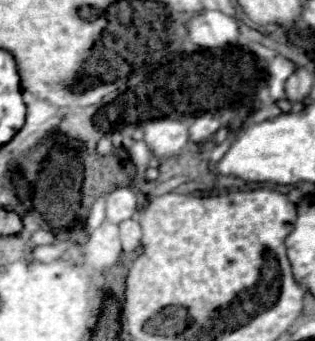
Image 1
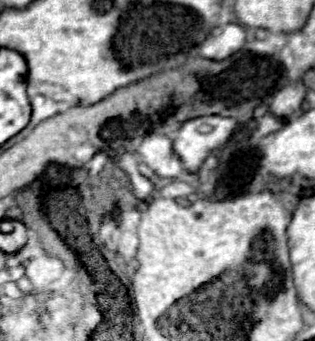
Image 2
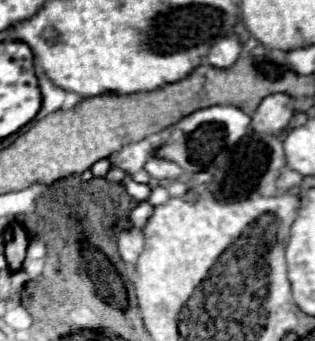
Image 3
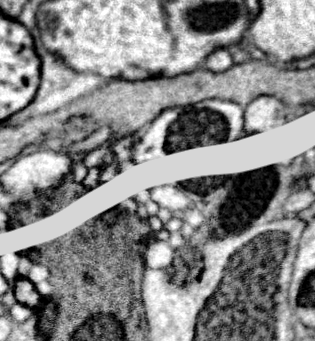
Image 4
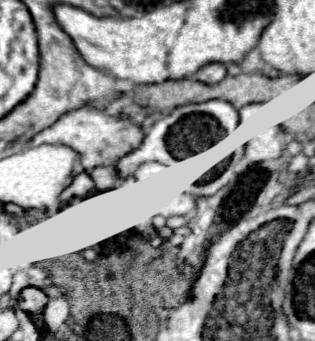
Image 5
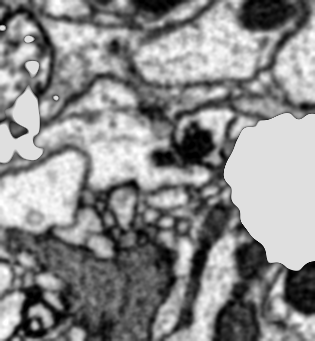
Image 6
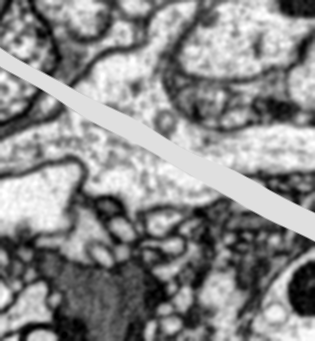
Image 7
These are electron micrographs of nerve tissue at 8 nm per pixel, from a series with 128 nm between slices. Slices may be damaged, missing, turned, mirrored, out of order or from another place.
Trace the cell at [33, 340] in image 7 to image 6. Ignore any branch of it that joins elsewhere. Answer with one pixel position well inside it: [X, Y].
[47, 318]

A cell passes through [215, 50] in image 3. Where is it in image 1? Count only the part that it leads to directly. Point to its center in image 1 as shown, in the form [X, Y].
[211, 30]

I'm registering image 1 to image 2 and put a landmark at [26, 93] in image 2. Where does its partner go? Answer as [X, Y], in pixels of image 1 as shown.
[27, 92]

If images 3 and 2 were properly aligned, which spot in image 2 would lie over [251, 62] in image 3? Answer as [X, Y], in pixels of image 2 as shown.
[252, 63]

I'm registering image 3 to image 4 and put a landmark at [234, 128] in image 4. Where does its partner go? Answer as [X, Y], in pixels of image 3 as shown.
[239, 136]

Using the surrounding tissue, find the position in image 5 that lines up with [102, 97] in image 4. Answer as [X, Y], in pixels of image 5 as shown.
[102, 100]

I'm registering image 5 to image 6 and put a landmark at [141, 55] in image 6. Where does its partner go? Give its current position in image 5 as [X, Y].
[139, 51]

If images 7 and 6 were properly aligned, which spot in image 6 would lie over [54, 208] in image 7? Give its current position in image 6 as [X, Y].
[58, 202]

